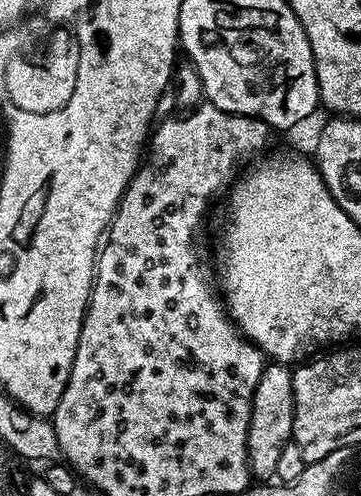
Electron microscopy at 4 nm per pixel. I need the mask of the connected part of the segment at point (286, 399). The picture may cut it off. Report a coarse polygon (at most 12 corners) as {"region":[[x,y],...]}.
{"region":[[264,365],[253,392],[247,462],[275,478],[292,441],[292,367]]}

